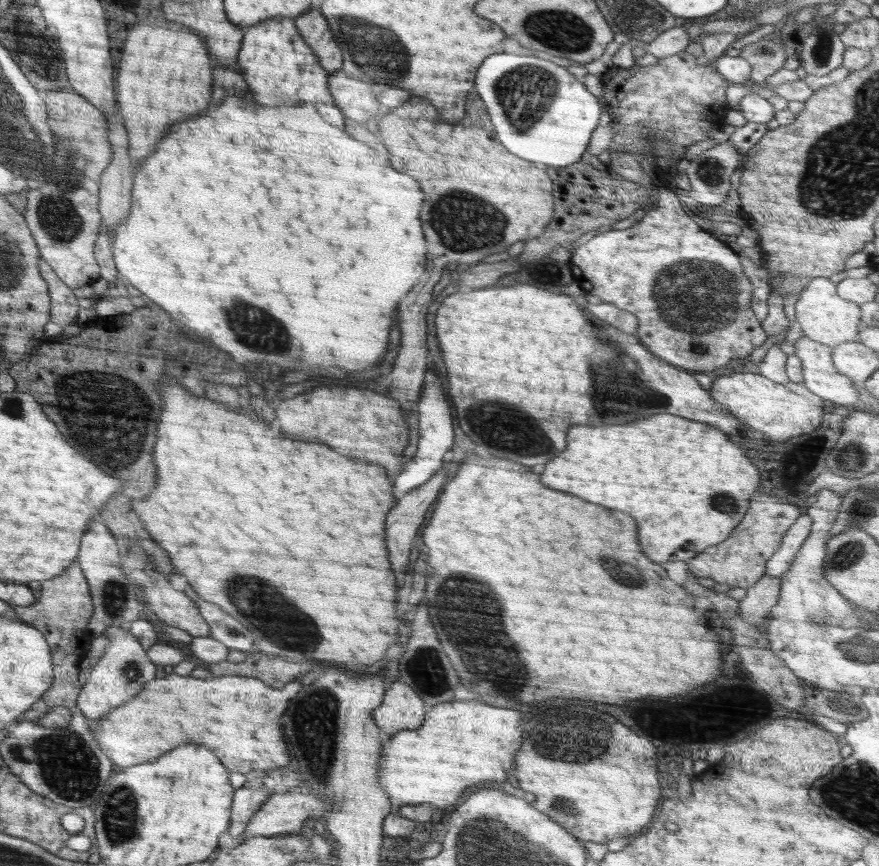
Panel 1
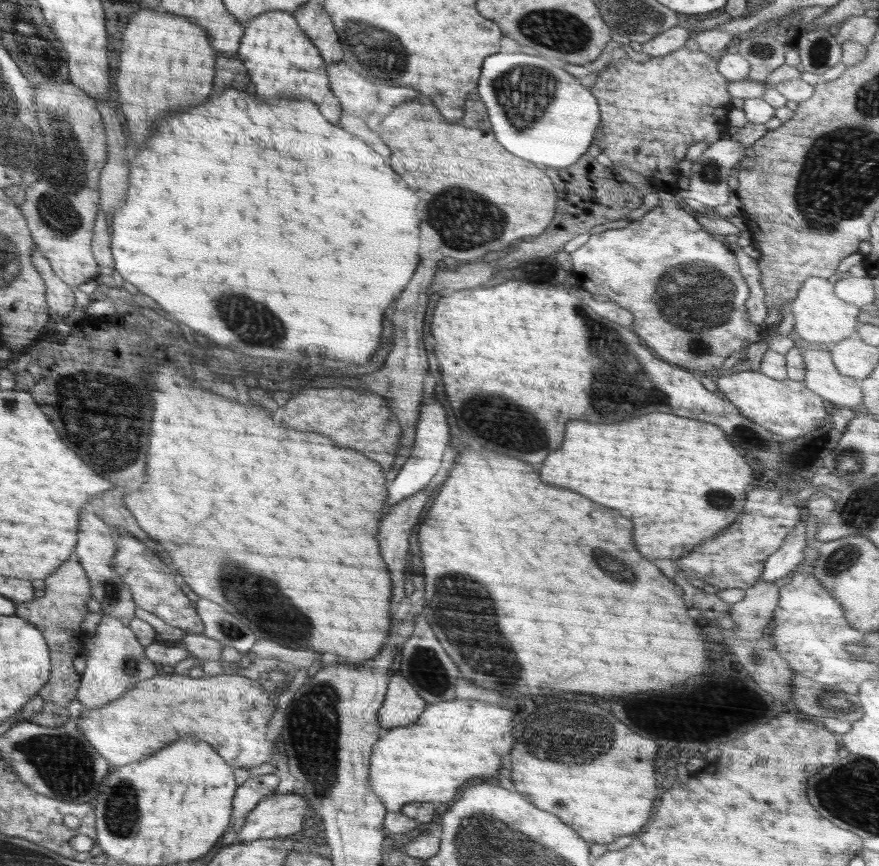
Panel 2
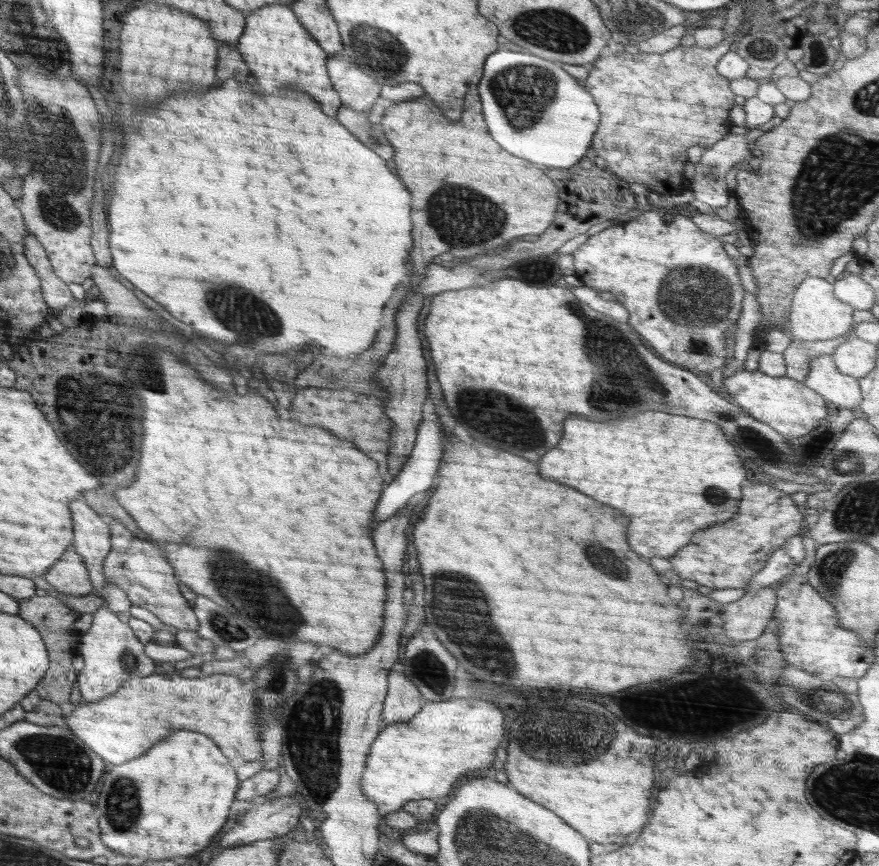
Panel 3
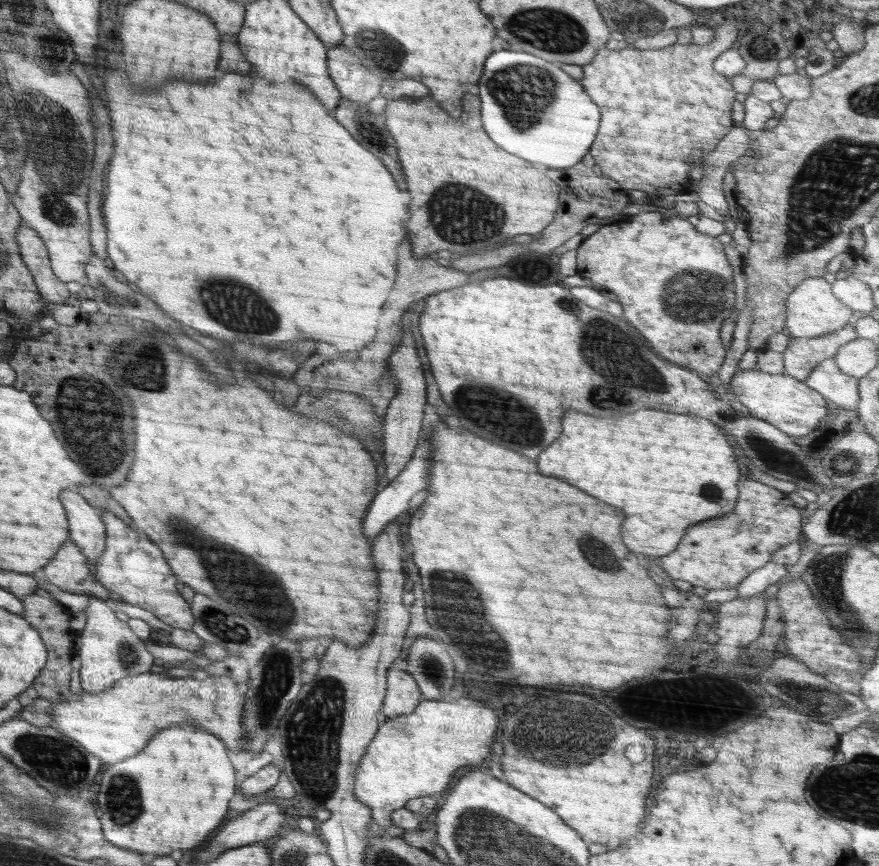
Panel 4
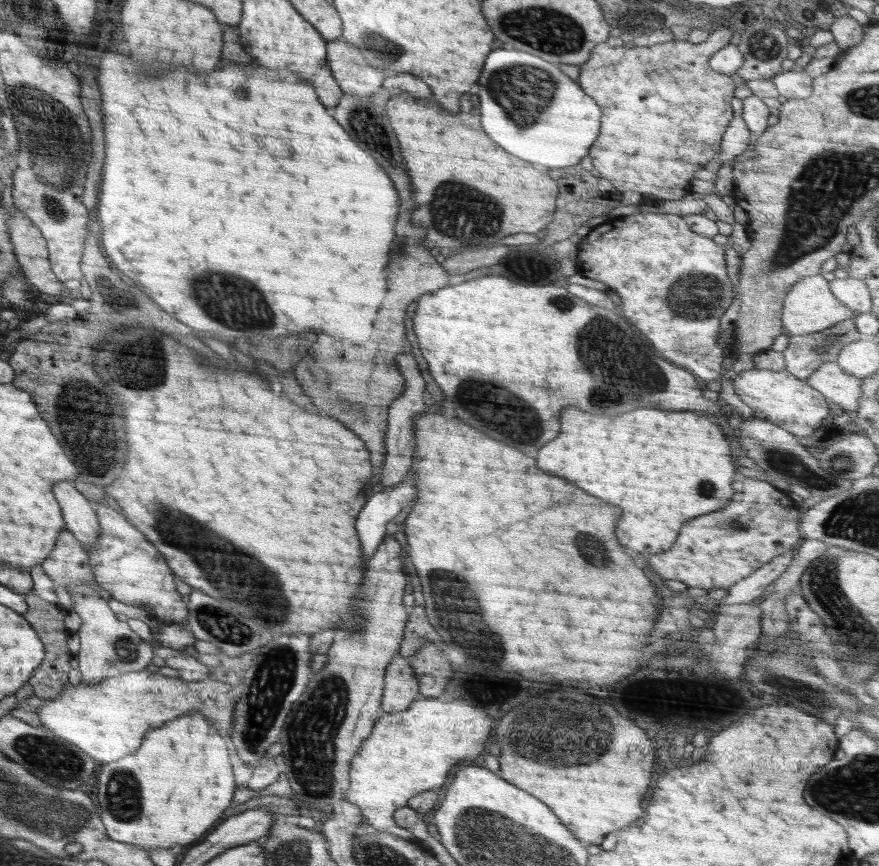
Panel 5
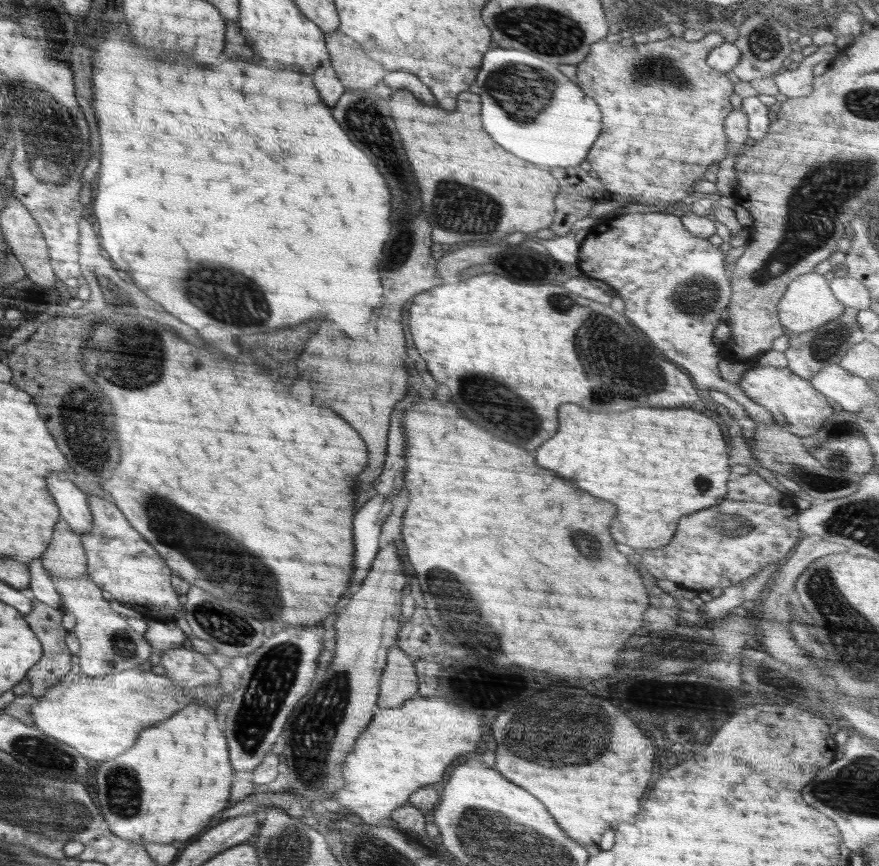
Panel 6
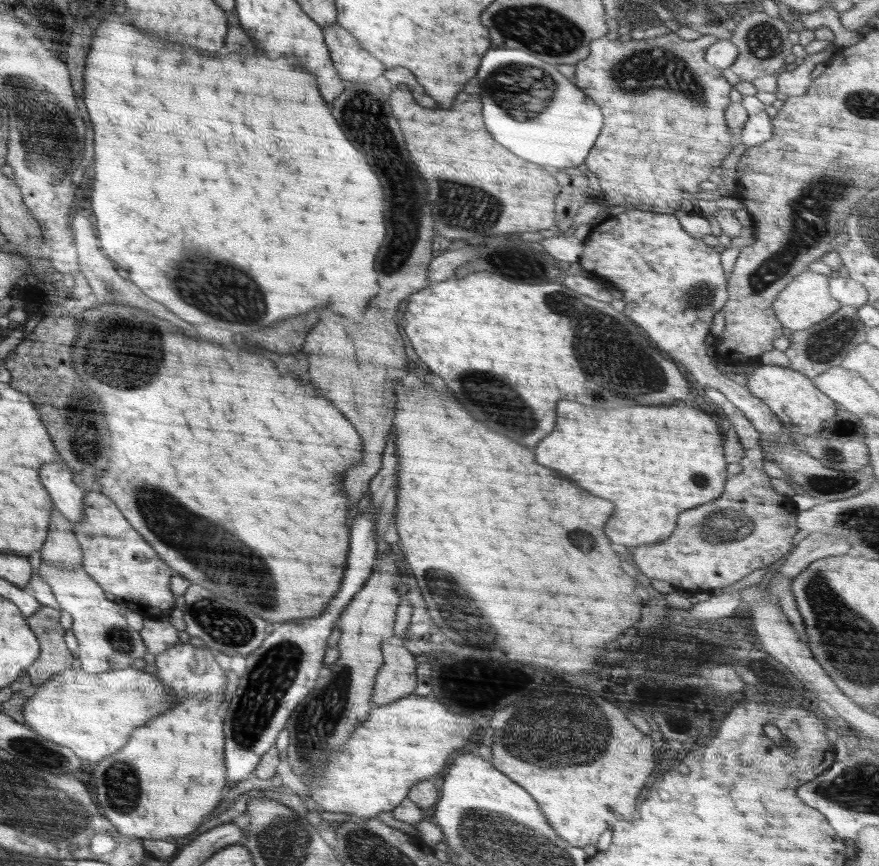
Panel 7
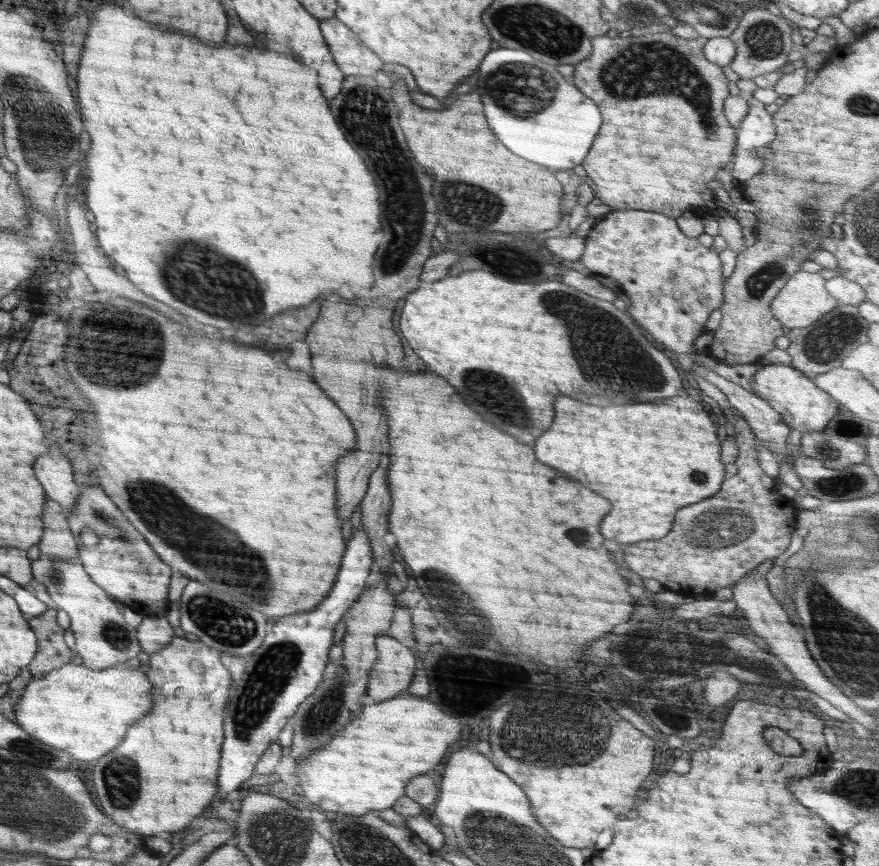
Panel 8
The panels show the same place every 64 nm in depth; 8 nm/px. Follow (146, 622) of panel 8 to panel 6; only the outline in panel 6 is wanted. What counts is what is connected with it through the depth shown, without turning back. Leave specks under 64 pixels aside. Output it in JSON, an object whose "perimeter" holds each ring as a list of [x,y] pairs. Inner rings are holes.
{"perimeter":[[[149,620],[144,638],[155,652],[182,647],[188,636],[175,622]]]}

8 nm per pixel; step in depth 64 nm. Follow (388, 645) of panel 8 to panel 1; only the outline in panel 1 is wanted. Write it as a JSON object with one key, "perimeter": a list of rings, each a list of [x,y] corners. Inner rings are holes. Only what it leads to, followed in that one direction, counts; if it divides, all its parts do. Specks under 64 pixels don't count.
{"perimeter":[[[398,679],[385,690],[383,701],[373,710],[373,719],[387,739],[400,730],[416,730],[422,726],[427,711],[417,693]]]}

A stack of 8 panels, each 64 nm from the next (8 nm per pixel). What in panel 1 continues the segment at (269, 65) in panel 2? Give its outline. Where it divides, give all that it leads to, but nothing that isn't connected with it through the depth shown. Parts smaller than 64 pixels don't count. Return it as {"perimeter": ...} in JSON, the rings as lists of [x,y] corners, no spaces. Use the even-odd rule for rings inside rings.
{"perimeter":[[[282,17],[269,18],[262,22],[249,26],[243,31],[243,41],[238,53],[238,64],[244,72],[244,80],[254,94],[254,100],[262,106],[296,106],[302,102],[314,104],[314,108],[320,112],[322,120],[344,130],[344,116],[336,108],[330,92],[328,92],[328,76],[322,70],[322,66],[316,60],[316,54],[304,42],[297,31],[295,19]],[[268,44],[268,46],[258,46]],[[258,48],[266,50],[258,50]],[[254,52],[270,52],[270,56],[282,56],[282,58],[254,58]],[[268,82],[268,84],[266,84]]]}

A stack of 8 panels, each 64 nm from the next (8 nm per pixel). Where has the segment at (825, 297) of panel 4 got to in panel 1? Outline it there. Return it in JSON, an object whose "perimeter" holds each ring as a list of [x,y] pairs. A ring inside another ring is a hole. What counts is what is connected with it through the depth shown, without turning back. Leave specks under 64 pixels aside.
{"perimeter":[[[818,277],[799,292],[800,298],[795,305],[796,322],[802,327],[802,336],[807,336],[820,344],[835,347],[845,342],[854,342],[858,339],[861,325],[861,309],[855,302],[844,300],[836,294],[835,279]]]}

